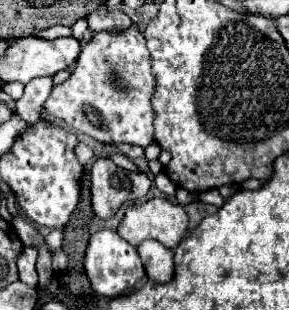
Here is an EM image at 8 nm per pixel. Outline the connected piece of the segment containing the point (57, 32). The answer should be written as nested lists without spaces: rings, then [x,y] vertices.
[[[52,26],[52,28],[46,28],[38,34],[34,34],[36,38],[44,38],[44,40],[54,40],[54,38],[60,38],[60,36],[70,36],[70,28],[68,26]]]

